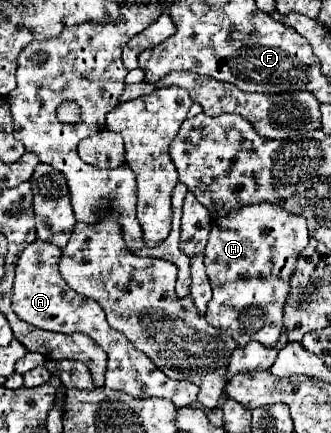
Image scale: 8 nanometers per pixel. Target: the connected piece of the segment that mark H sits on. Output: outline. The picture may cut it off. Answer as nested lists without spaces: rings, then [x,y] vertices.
[[[266,201],[214,219],[204,251],[204,265],[214,291],[206,321],[230,335],[238,345],[248,341],[276,345],[284,327],[282,311],[290,293],[296,257],[306,249],[308,239],[304,215],[284,211]]]

